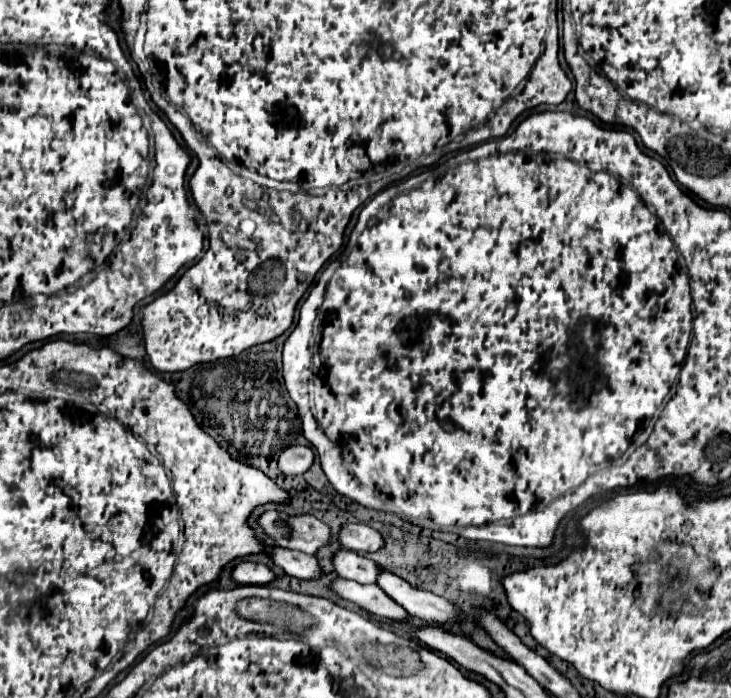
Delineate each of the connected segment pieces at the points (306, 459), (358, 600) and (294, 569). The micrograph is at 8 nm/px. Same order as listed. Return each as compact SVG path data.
M288 446L278 458L278 468L282 474L304 474L312 466L314 454L308 446Z
M334 578L330 584L330 590L340 596L342 600L348 600L356 604L358 608L370 612L378 618L390 618L390 620L408 620L410 616L402 606L398 606L378 584L360 584L346 578Z
M272 546L272 562L280 566L286 574L296 576L296 578L304 578L304 580L320 578L318 560L304 552L282 548L282 546Z

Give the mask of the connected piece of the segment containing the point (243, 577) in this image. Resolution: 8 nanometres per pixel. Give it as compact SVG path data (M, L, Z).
M240 562L232 568L230 572L232 580L236 584L268 584L270 580L274 580L274 572L264 566L264 564L256 564L256 562Z

